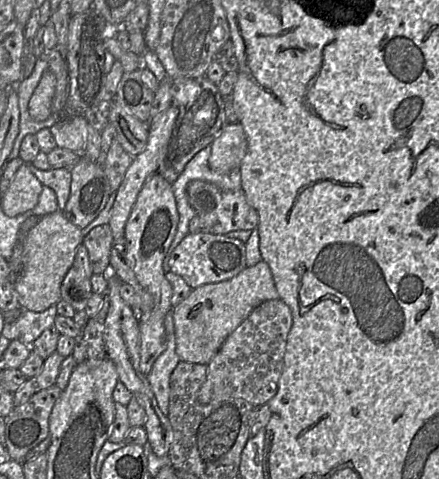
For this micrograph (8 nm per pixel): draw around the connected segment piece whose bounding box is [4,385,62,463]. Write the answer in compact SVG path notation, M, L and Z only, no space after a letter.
M56 385L39 391L5 418L4 448L11 460L23 463L26 454L49 436L49 417L61 393Z

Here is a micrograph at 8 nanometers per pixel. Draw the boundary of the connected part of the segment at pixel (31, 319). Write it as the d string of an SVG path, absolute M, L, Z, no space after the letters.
M56 305L43 312L24 310L14 322L5 322L2 337L9 341L19 340L30 346L44 330L53 326L56 315Z

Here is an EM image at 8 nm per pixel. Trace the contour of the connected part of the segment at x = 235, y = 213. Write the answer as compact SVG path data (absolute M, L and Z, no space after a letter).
M193 180L187 185L186 193L196 215L212 217L213 234L253 231L258 226L258 212L249 204L243 190L224 190L203 180Z

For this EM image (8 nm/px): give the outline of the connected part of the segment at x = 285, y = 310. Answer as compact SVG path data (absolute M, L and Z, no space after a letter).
M281 299L265 301L256 307L227 337L207 365L207 378L198 392L197 401L206 405L226 399L243 399L257 407L267 404L278 389L292 324L291 309Z

